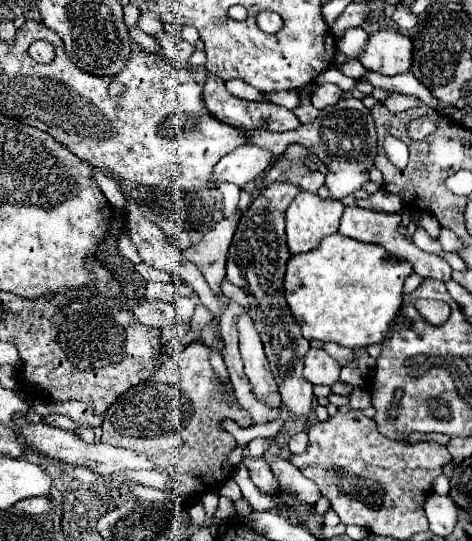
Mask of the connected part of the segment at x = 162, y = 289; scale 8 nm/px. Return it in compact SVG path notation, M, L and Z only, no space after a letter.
M147 283L147 287L145 287L147 299L161 299L161 301L171 303L173 293L175 293L175 287L171 283Z

